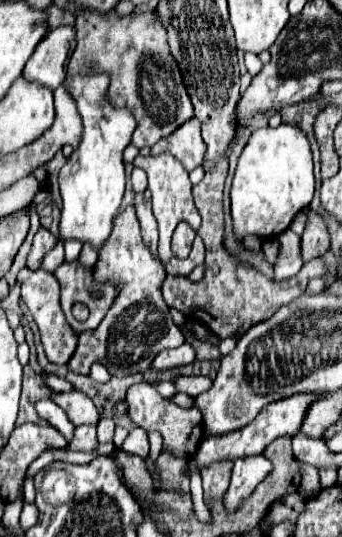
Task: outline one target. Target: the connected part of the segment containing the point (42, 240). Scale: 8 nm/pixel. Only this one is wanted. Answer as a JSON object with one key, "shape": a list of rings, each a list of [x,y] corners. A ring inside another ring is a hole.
{"shape":[[[41,226],[39,232],[35,234],[33,248],[31,248],[29,256],[27,256],[27,266],[29,266],[31,270],[37,270],[37,268],[39,268],[39,262],[41,262],[41,258],[43,258],[43,254],[49,252],[49,250],[55,246],[55,242],[57,242],[57,238],[55,238],[47,228]]]}

